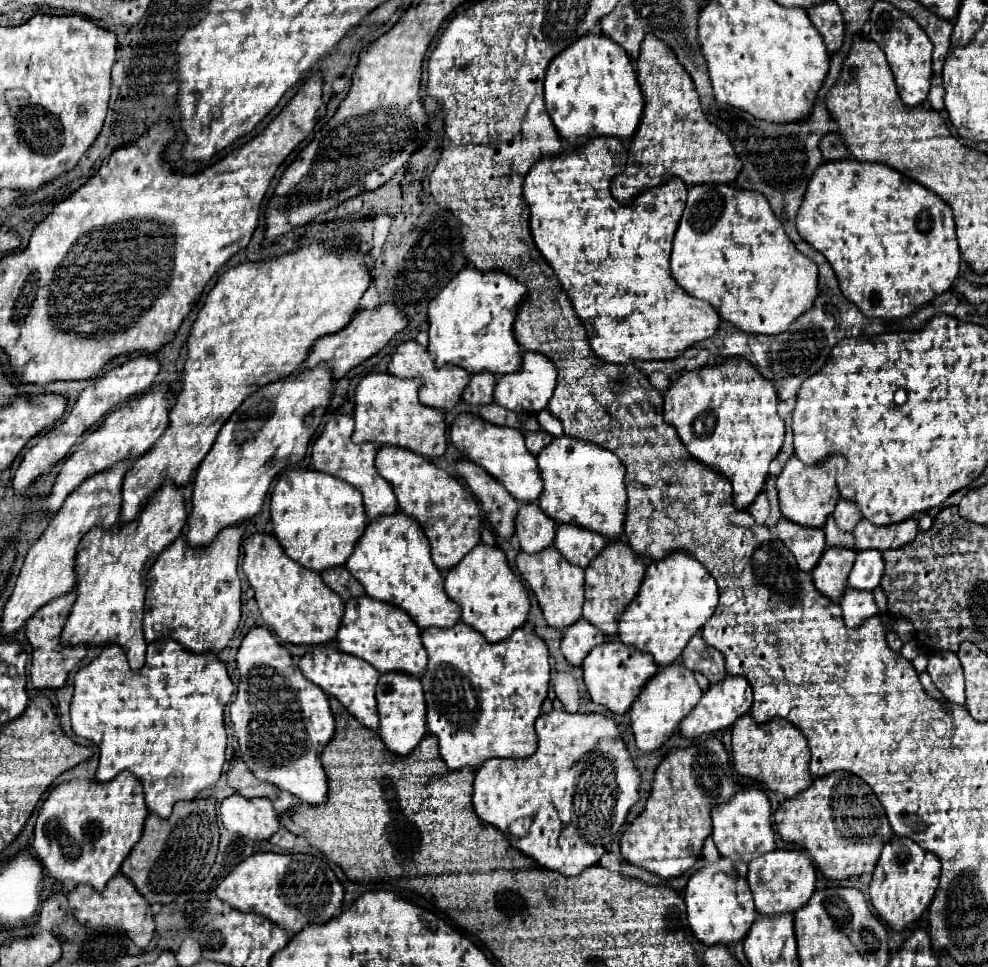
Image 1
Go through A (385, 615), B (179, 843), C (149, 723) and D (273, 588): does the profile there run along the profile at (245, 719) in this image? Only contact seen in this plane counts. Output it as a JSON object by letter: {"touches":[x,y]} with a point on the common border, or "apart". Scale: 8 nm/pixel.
{"A":"apart","B":"apart","C":{"touches":[232,696]},"D":{"touches":[276,635]}}

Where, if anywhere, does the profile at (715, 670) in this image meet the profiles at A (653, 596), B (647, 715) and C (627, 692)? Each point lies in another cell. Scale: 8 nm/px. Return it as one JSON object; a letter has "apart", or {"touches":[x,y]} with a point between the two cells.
{"A":{"touches":[687,642]},"B":{"touches":[687,668]},"C":"apart"}

